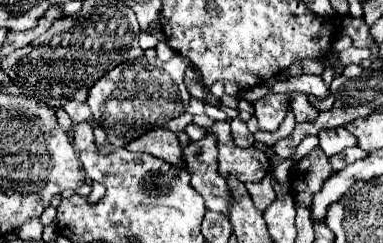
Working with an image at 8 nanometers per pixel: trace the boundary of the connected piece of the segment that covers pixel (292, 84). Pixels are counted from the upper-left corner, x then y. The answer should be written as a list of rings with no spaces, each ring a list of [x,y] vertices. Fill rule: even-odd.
[[[303,74],[296,75],[292,79],[286,79],[284,83],[276,83],[272,87],[274,93],[294,93],[294,91],[302,91],[302,93],[312,93],[318,99],[326,99],[328,97],[328,87],[322,81],[322,77],[316,75]]]

